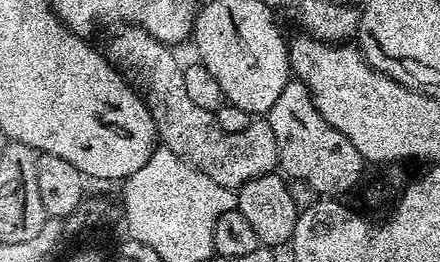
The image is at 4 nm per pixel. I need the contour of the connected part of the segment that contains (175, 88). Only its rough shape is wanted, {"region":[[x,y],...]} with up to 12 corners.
{"region":[[122,28],[107,60],[158,142],[237,191],[279,169],[269,121],[224,132],[171,47]]}

